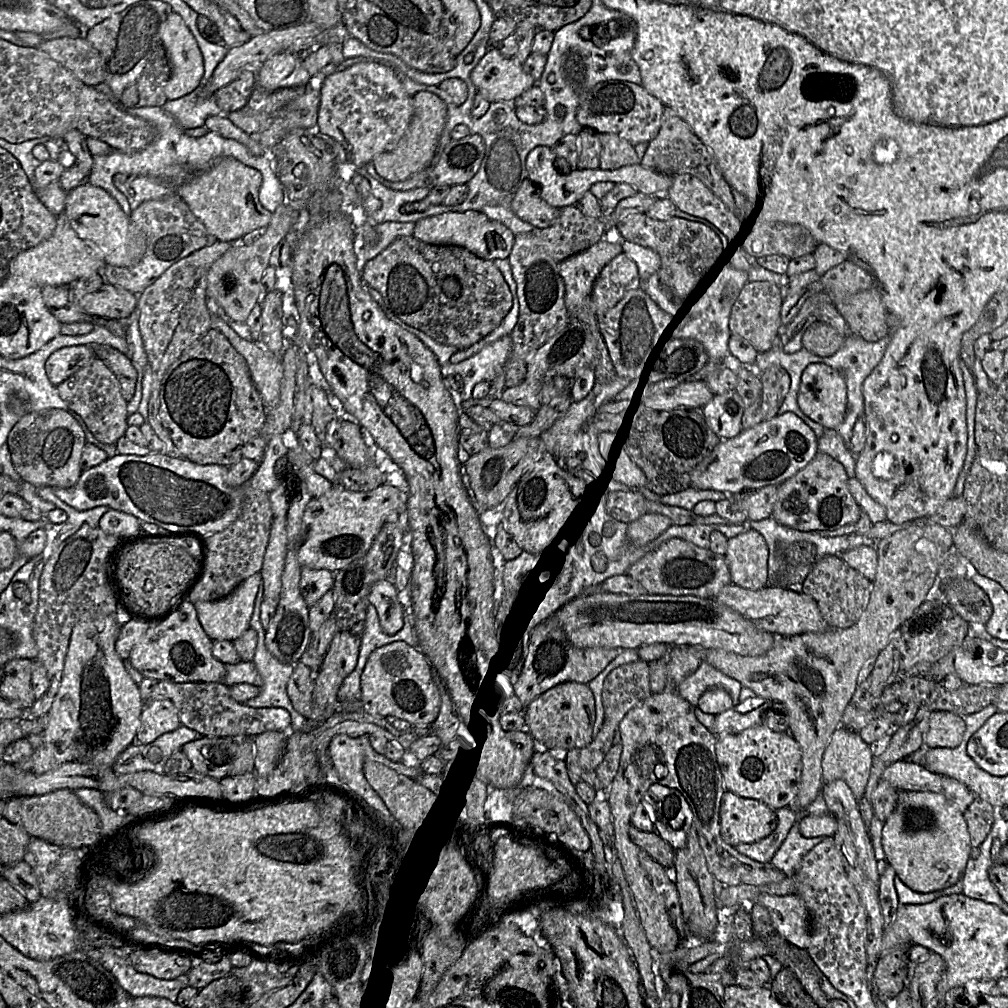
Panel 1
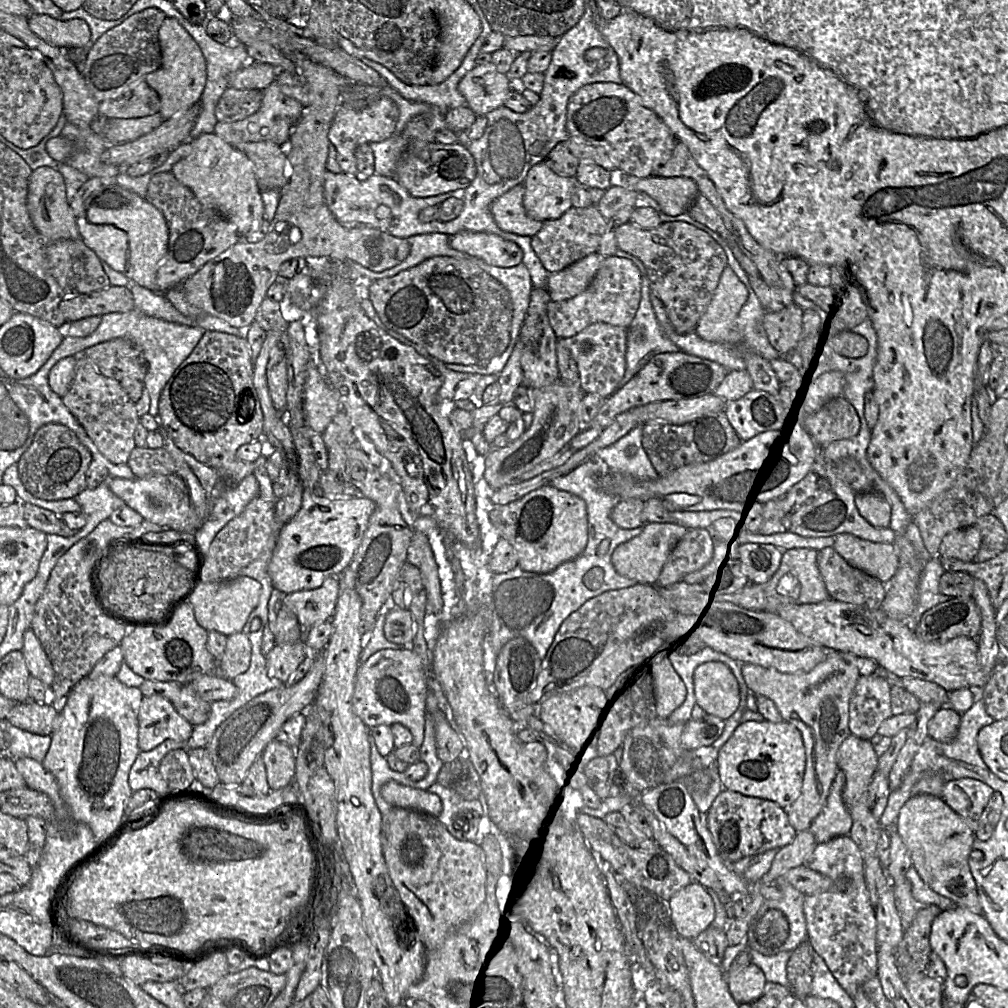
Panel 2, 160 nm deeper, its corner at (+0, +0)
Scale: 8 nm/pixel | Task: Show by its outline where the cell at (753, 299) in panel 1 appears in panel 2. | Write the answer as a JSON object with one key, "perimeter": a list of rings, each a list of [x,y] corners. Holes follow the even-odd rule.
{"perimeter":[[[793,303],[778,312],[765,312],[763,326],[771,346],[780,356],[789,354],[797,345],[802,331],[803,310]]]}

